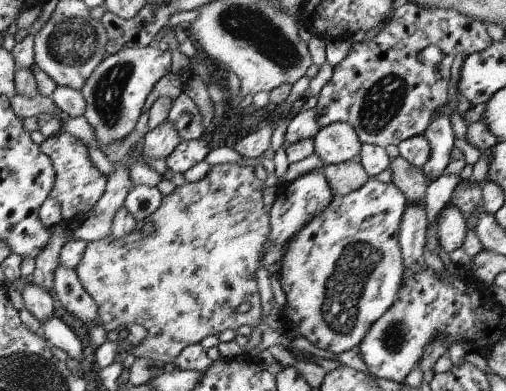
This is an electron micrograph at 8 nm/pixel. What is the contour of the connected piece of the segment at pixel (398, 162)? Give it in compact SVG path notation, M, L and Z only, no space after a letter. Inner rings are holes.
M402 156L392 158L389 163L392 179L405 193L408 203L424 202L426 188L425 173L416 166L409 164Z

